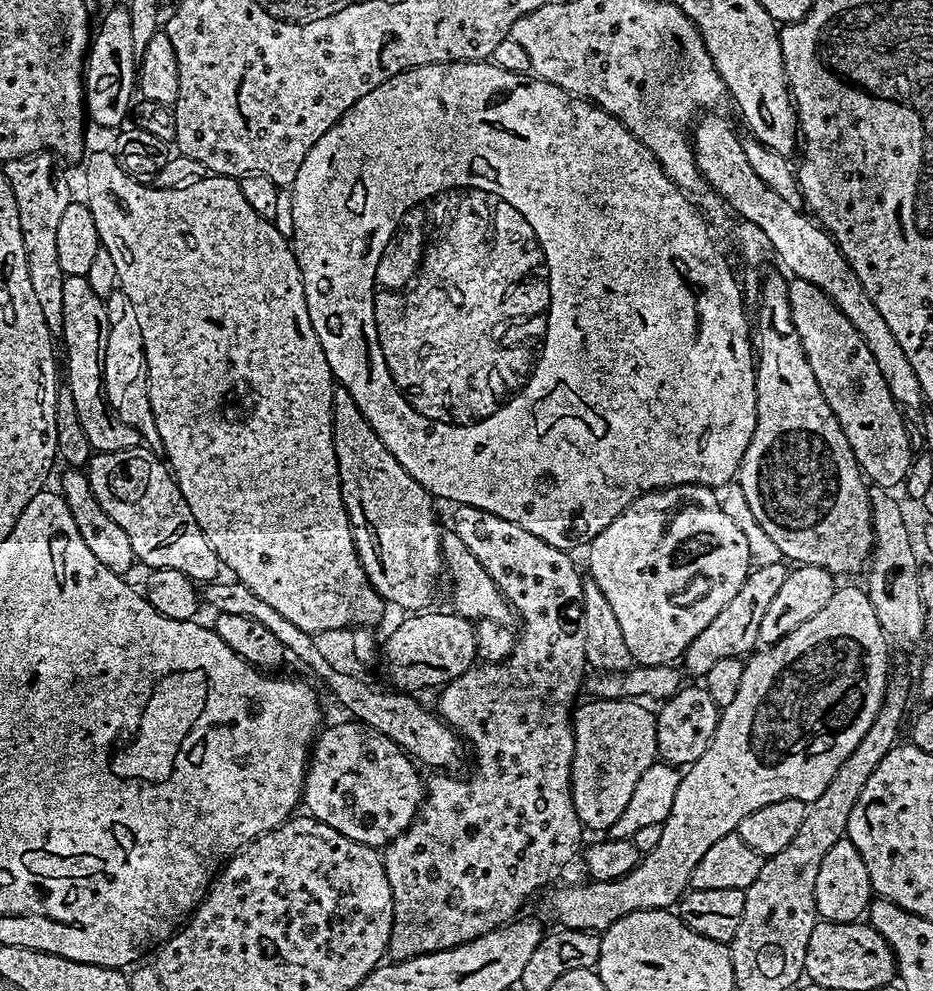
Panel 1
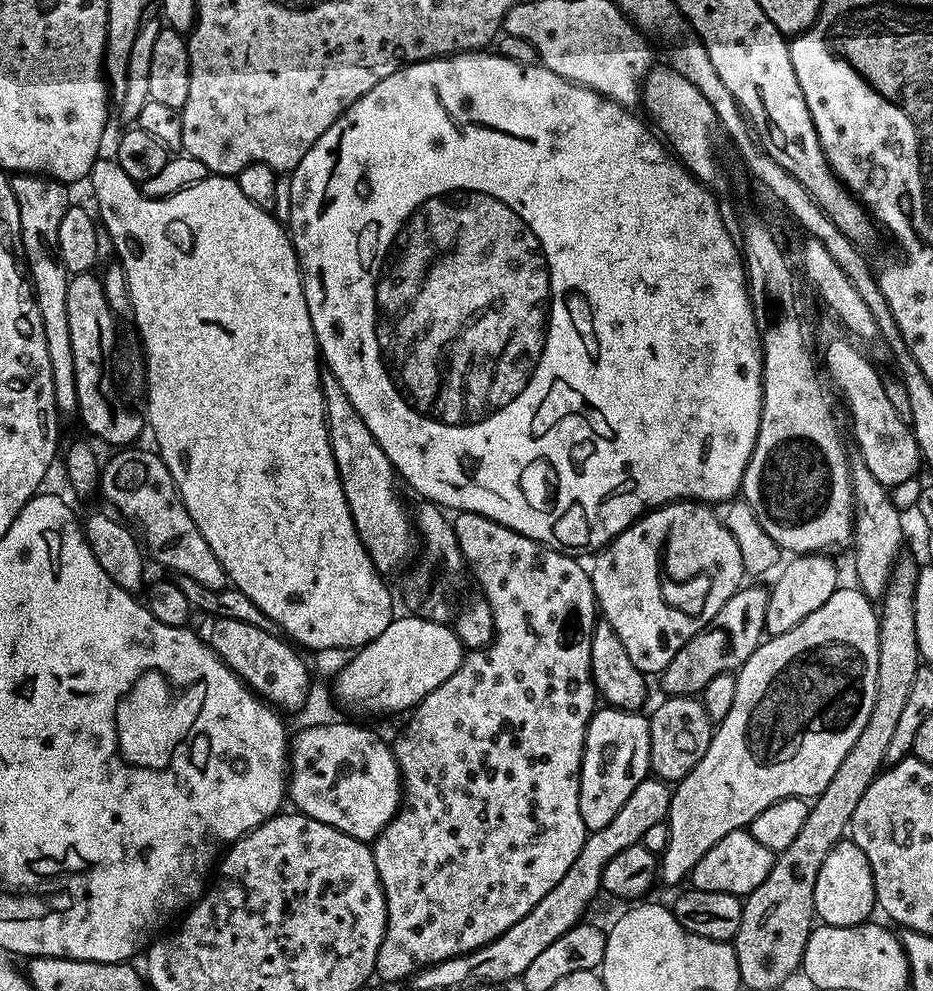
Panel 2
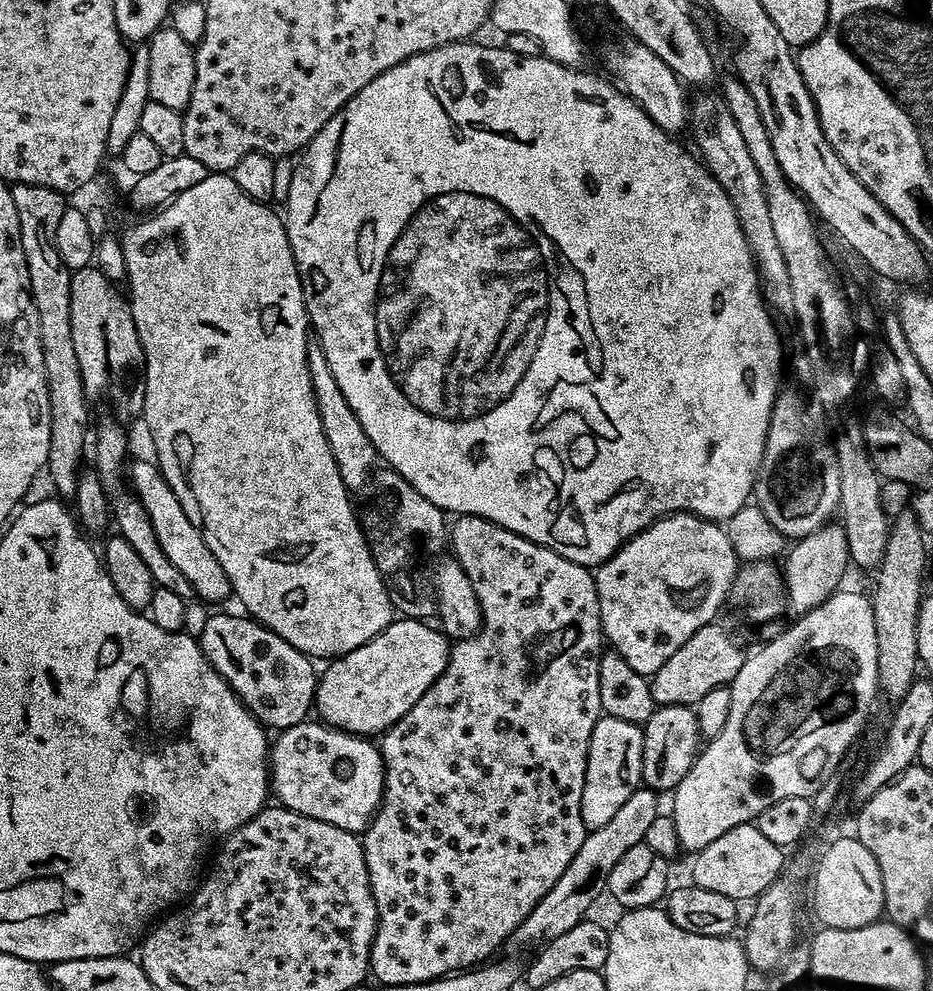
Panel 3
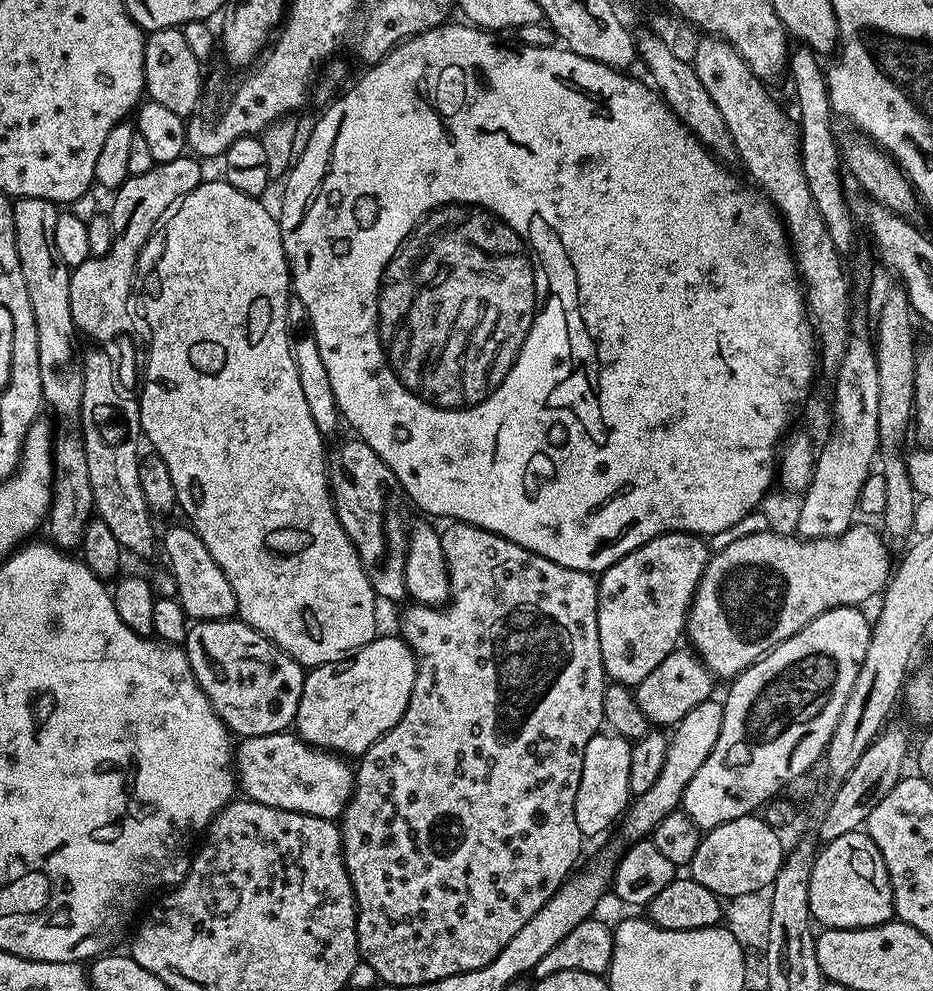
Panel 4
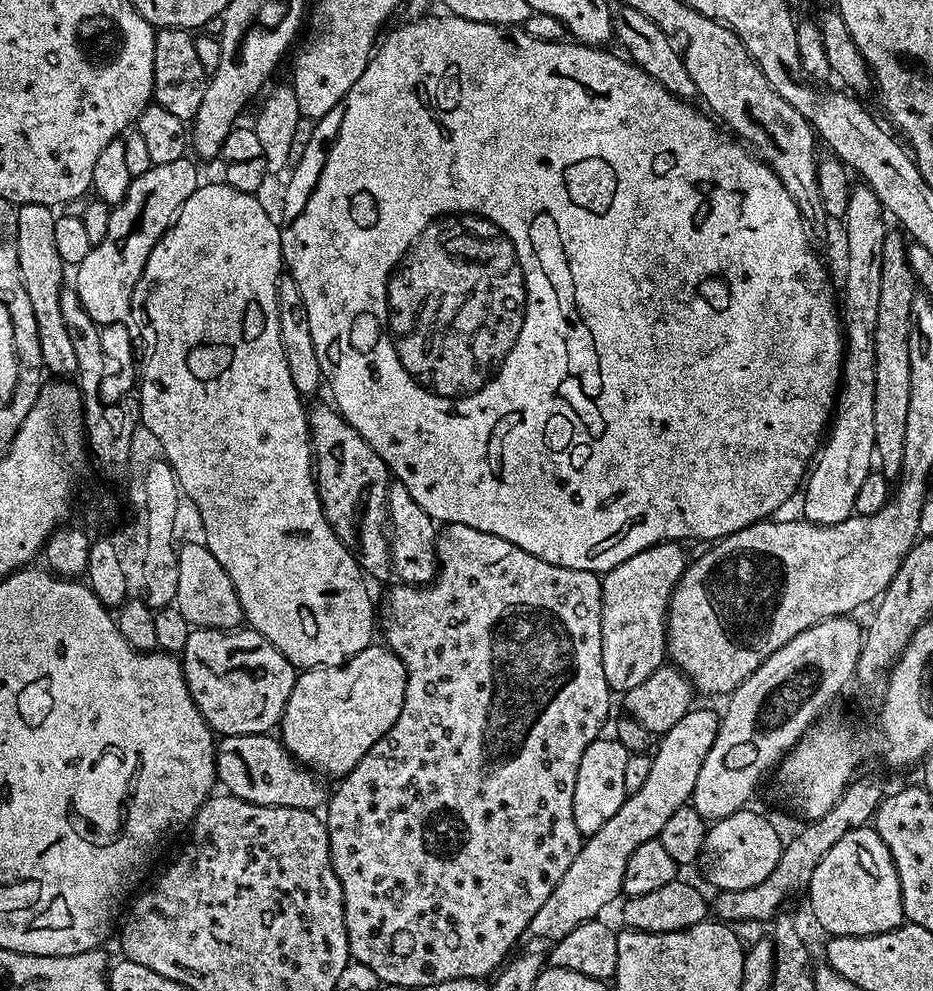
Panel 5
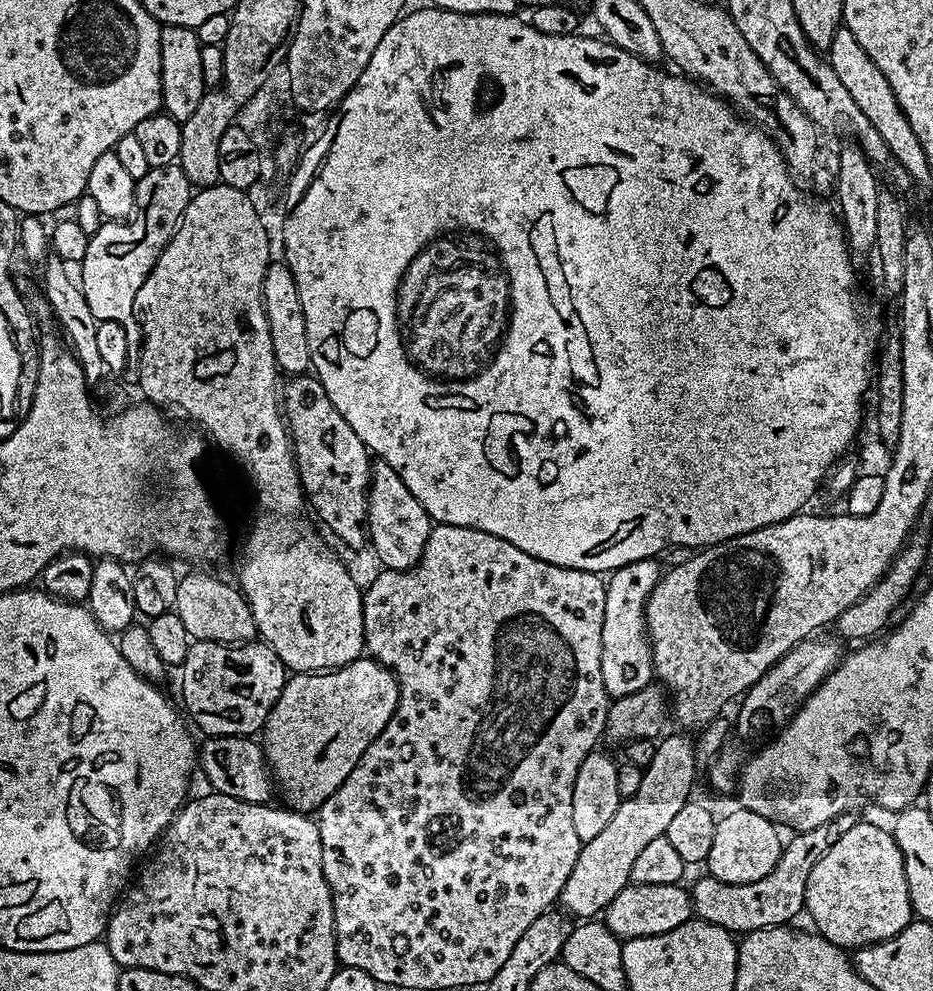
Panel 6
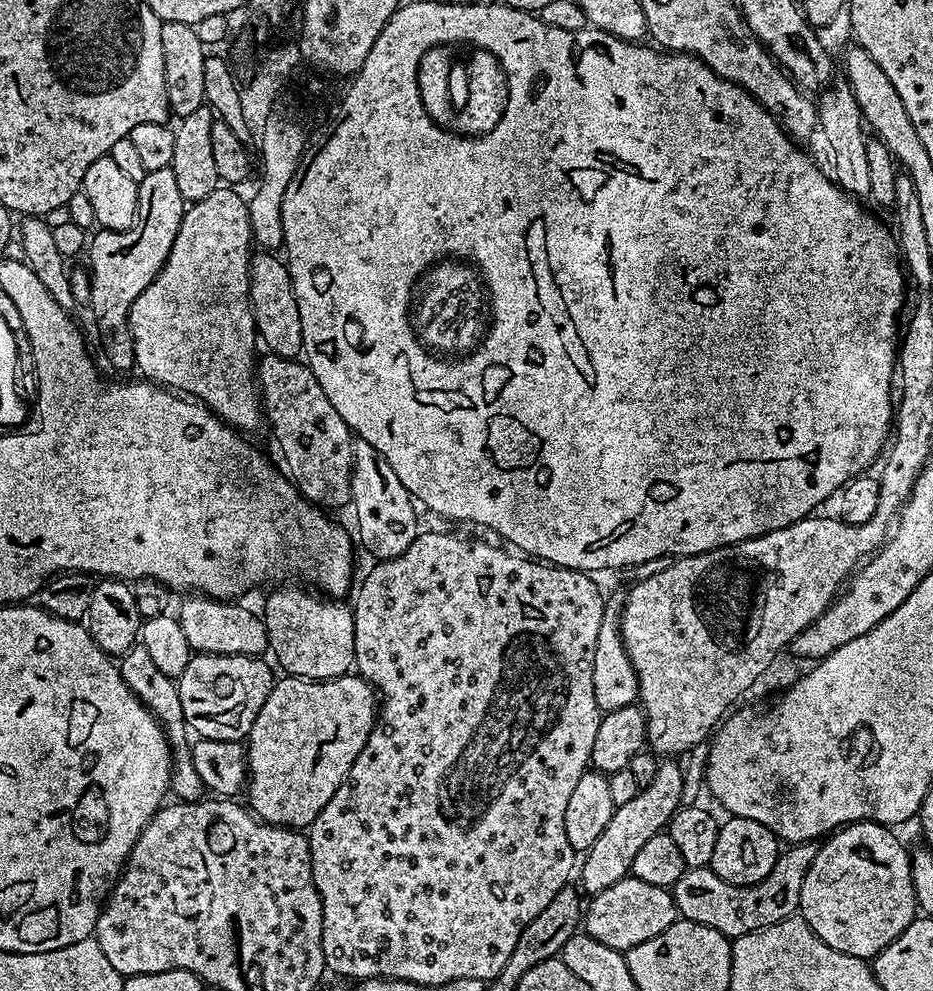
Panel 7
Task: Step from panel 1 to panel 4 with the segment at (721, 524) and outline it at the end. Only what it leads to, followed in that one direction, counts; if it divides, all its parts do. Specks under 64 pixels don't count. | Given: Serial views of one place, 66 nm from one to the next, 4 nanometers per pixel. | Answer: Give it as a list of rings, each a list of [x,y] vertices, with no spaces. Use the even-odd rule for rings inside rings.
[[[667,532],[638,546],[638,550],[626,554],[599,573],[598,638],[604,675],[609,681],[629,686],[640,684],[666,654],[676,651],[686,632],[688,610],[692,607],[696,588],[710,559],[710,551],[704,544],[707,543],[701,537],[690,532]]]

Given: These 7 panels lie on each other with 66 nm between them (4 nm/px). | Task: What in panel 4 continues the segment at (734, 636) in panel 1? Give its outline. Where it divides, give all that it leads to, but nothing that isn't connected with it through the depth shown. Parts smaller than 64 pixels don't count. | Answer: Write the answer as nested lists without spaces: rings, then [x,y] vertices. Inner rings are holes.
[[[680,646],[676,651],[666,654],[666,658],[662,658],[662,662],[658,662],[658,666],[654,666],[654,670],[650,670],[650,674],[646,674],[646,678],[635,685],[638,706],[642,706],[642,714],[646,714],[653,725],[675,726],[682,718],[686,718],[686,714],[690,714],[690,710],[694,710],[694,706],[698,706],[698,702],[706,702],[713,695],[712,671],[695,651],[685,648]]]

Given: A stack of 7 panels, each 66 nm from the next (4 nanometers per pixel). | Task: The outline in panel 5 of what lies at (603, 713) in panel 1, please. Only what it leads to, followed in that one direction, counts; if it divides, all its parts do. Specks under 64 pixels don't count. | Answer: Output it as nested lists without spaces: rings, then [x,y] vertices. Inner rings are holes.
[[[598,738],[586,746],[582,762],[578,762],[578,778],[574,782],[574,826],[578,826],[581,837],[593,836],[622,806],[626,790],[625,771],[630,753],[614,738]]]

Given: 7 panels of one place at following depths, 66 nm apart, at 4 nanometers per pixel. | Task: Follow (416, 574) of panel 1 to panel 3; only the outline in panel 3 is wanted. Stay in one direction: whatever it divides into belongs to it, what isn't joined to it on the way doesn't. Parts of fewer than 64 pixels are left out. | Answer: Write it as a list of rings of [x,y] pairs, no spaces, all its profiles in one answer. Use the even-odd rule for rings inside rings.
[[[309,343],[308,369],[318,414],[322,418],[322,430],[326,434],[326,442],[330,442],[330,454],[334,454],[334,462],[349,493],[356,494],[359,488],[364,488],[367,484],[369,487],[370,477],[377,467],[375,464],[378,464],[376,448],[370,438],[366,438],[366,430],[362,430],[362,422],[354,418],[354,410],[350,410],[346,398],[342,398],[342,390],[338,390],[338,382],[330,371],[330,362],[326,362],[326,354],[321,350],[319,343]]]

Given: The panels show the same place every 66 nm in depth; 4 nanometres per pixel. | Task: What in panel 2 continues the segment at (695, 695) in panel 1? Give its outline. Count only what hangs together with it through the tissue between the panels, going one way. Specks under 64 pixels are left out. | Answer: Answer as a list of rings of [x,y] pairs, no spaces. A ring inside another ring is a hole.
[[[668,696],[648,716],[650,726],[650,762],[648,767],[655,779],[679,782],[702,762],[702,754],[712,741],[714,721],[706,714],[703,703],[696,696]]]

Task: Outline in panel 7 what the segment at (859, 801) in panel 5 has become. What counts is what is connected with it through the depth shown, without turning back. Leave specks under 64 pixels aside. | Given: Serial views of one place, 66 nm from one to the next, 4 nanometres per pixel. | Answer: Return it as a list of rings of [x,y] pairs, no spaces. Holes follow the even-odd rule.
[[[812,842],[785,847],[776,859],[774,870],[770,870],[770,874],[757,884],[731,884],[718,878],[711,867],[689,868],[670,889],[676,911],[683,919],[710,926],[729,938],[774,926],[789,916],[797,915],[802,882],[806,882],[806,870],[810,870],[814,862],[816,849],[817,845]]]

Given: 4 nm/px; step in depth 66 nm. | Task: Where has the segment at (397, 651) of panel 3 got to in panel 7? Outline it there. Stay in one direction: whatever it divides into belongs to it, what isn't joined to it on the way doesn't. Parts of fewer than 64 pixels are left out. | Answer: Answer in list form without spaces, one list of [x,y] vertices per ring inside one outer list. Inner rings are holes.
[[[287,674],[281,675],[281,677],[281,680],[279,677],[273,683],[270,694],[266,698],[266,702],[262,702],[262,710],[258,710],[258,718],[254,718],[254,726],[248,731],[246,737],[248,758],[248,779],[246,781],[248,800],[246,799],[246,804],[252,815],[258,820],[263,820],[265,824],[278,824],[282,828],[304,830],[312,825],[314,818],[318,818],[318,814],[322,814],[326,802],[330,802],[330,798],[334,798],[338,786],[342,786],[342,782],[350,774],[350,766],[354,766],[354,758],[358,758],[358,754],[362,754],[362,746],[366,746],[372,728],[376,725],[378,693],[367,680],[363,680],[358,674],[339,676],[333,680],[304,680],[300,676]]]

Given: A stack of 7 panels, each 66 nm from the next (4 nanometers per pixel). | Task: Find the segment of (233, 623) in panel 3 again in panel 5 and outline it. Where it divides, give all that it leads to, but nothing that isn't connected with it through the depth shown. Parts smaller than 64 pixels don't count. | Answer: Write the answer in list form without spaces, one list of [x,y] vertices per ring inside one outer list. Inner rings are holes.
[[[241,626],[235,630],[192,628],[182,653],[182,667],[194,706],[198,706],[202,718],[213,733],[220,736],[263,736],[271,733],[279,725],[286,710],[286,702],[290,702],[290,690],[294,690],[298,675],[296,665],[291,664],[266,637],[258,634],[251,626]]]

